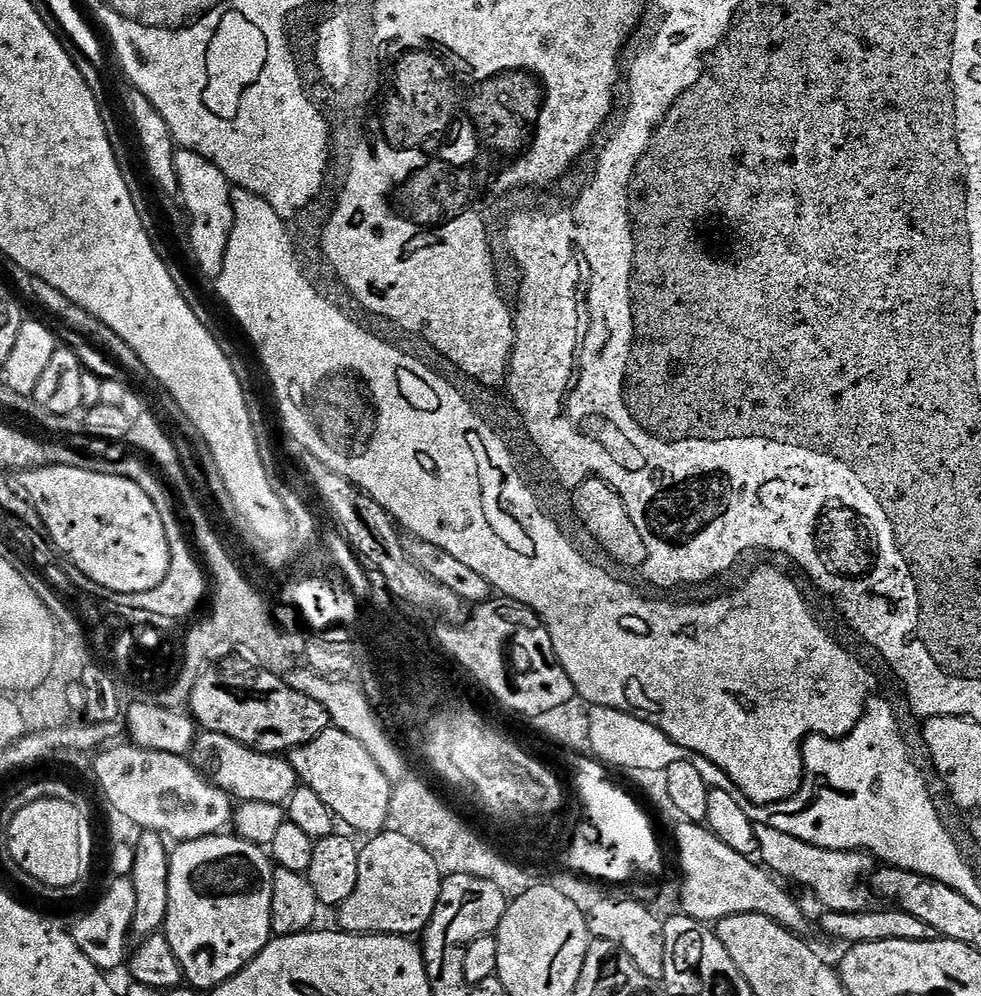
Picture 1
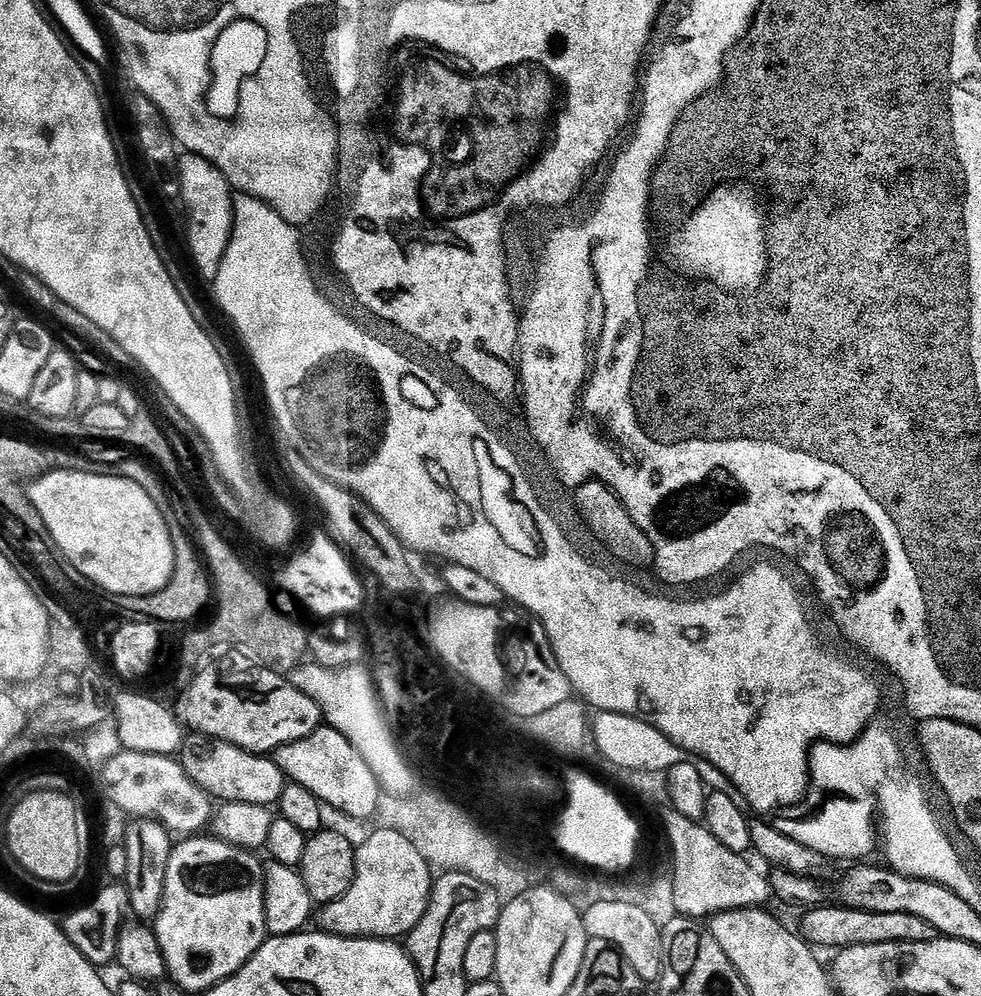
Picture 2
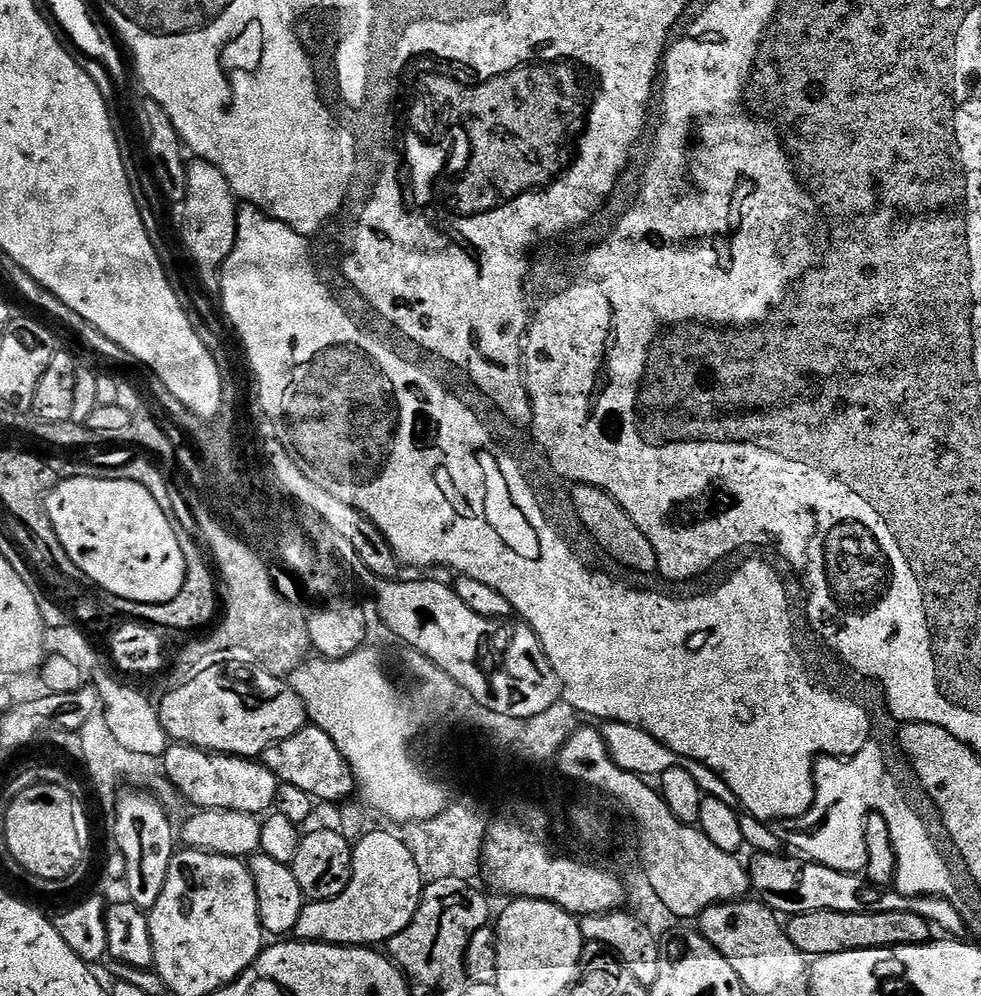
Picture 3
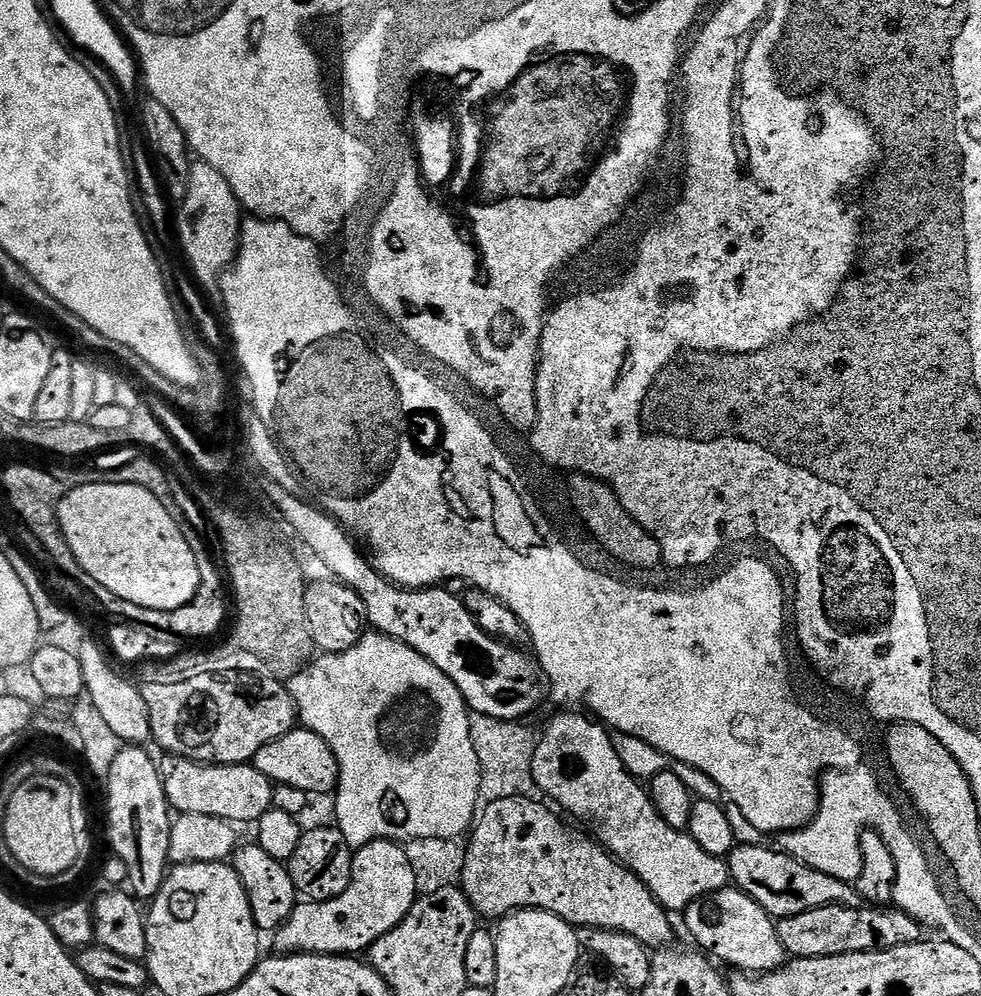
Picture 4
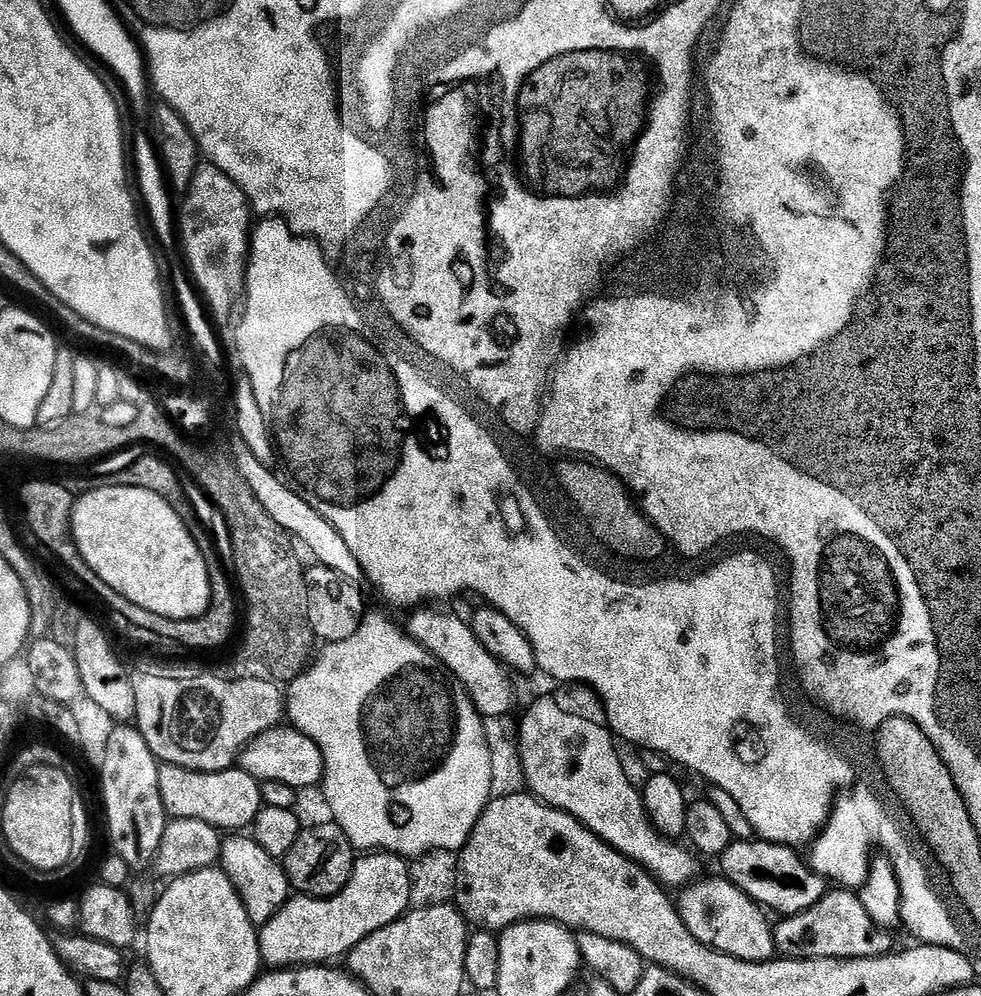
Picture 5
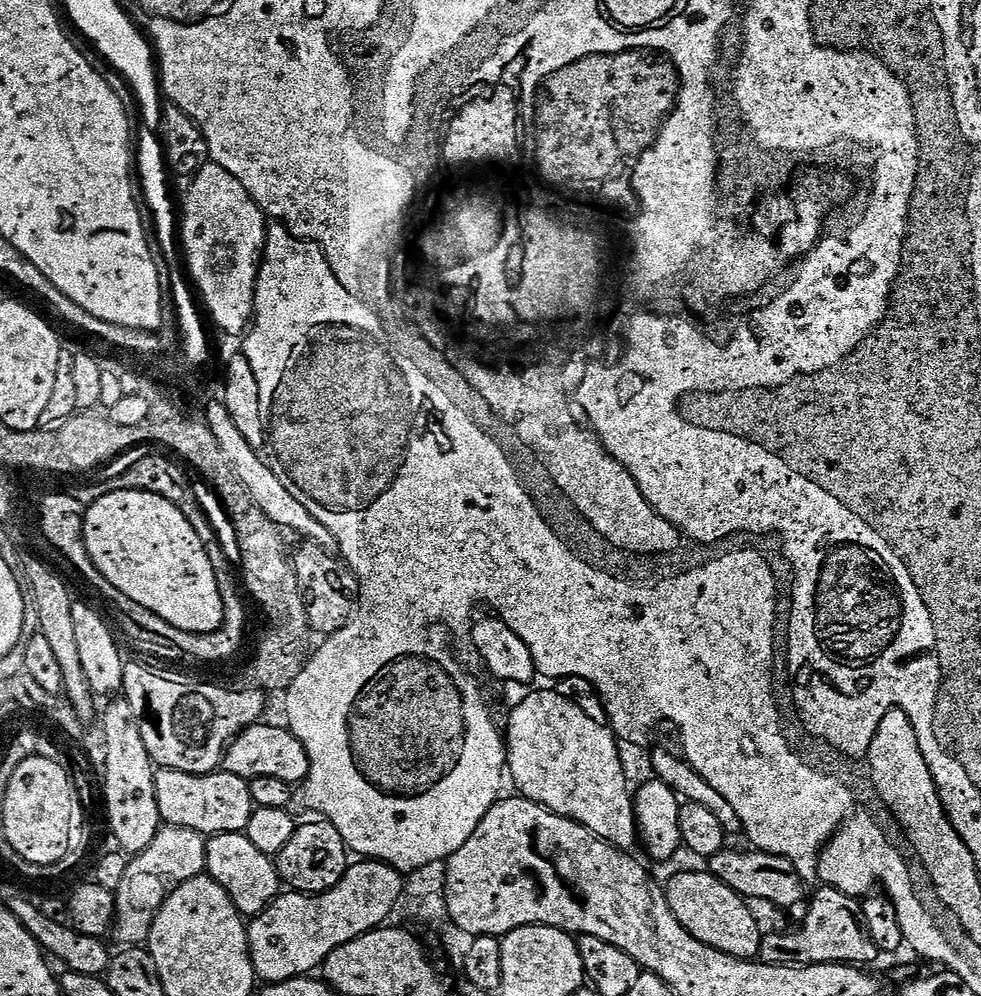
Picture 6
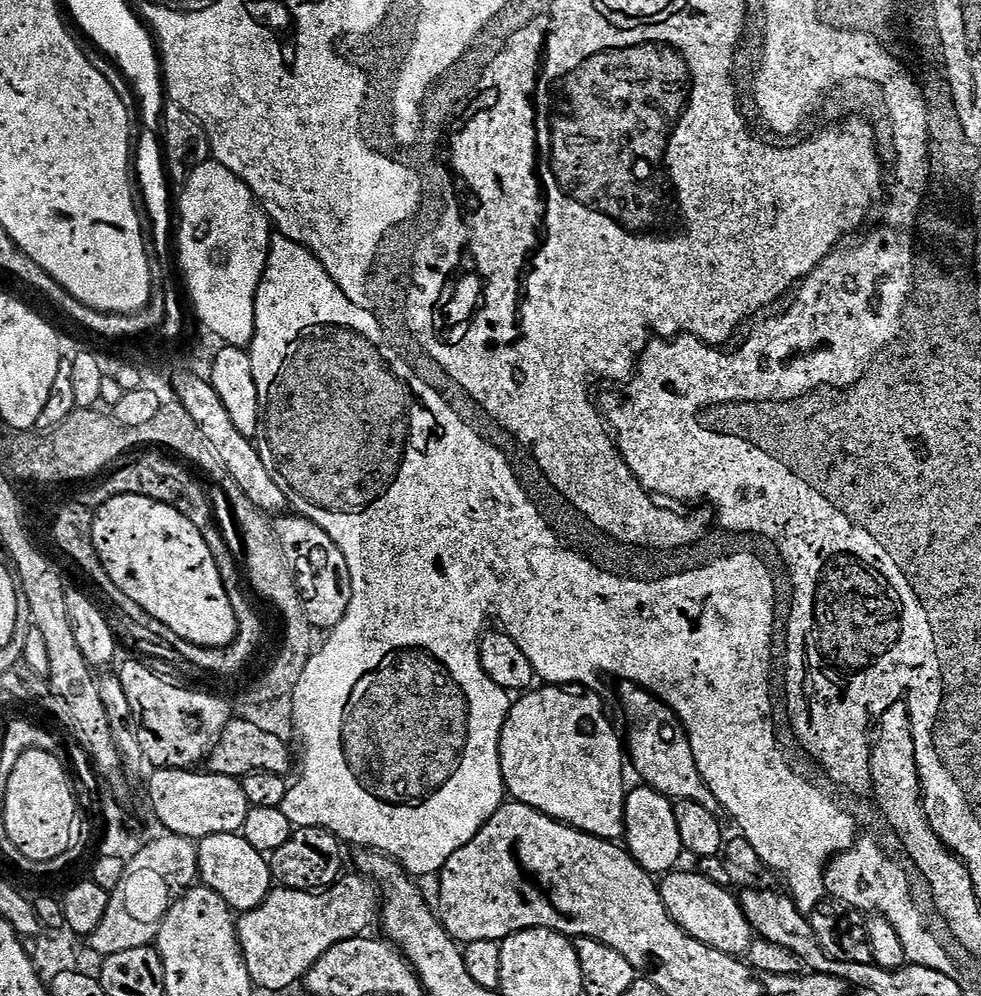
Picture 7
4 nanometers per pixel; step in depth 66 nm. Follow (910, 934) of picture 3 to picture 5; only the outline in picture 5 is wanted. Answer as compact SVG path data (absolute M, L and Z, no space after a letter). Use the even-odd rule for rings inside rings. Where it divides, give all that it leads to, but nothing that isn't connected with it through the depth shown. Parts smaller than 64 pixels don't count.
M829 890L810 910L777 919L772 924L775 955L785 960L814 958L874 958L893 951L893 933L877 926L852 890Z

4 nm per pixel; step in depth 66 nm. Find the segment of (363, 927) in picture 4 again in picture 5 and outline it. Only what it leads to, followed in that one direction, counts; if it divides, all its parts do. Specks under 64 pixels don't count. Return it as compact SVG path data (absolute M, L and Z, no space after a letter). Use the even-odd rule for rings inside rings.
M373 851L371 854L355 861L352 865L352 877L337 896L325 900L316 900L312 896L293 895L270 922L259 925L260 958L269 969L298 968L301 966L324 966L336 959L347 957L348 951L362 938L374 934L374 930L382 930L382 926L390 926L390 922L401 919L410 908L410 874L409 861L393 852Z

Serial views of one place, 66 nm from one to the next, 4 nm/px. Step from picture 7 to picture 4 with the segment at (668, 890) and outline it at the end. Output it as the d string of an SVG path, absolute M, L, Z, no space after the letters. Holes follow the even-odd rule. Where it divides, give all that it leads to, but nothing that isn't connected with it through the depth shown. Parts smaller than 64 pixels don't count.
M735 886L698 898L684 909L682 919L689 934L696 939L695 947L707 953L713 961L736 968L732 970L744 974L763 974L783 968L786 963L786 953L776 929L777 921L762 910L754 898Z

